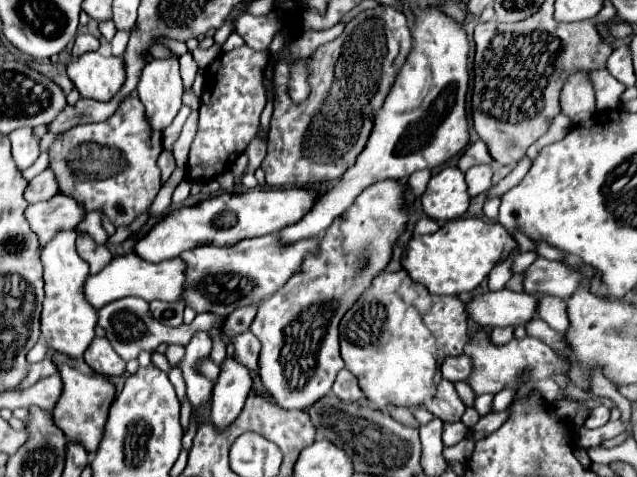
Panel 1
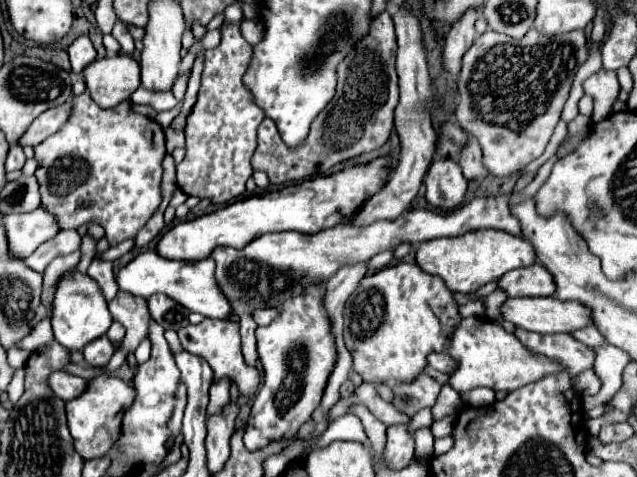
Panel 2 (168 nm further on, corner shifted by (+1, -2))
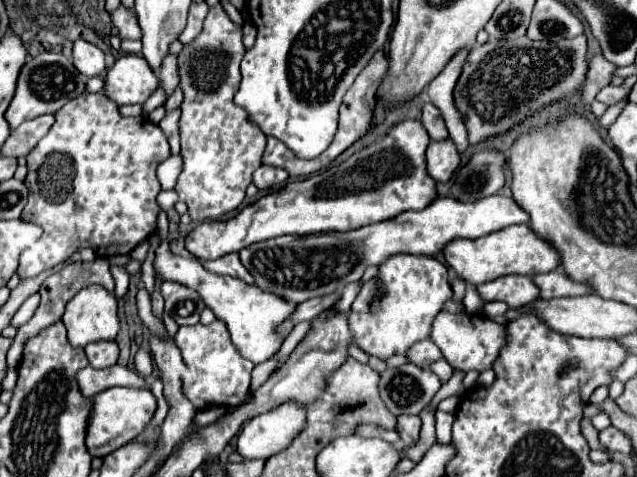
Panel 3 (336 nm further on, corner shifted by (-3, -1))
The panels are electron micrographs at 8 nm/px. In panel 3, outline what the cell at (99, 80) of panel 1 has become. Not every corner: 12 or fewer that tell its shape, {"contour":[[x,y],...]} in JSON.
{"contour":[[124,54],[106,72],[106,96],[144,104],[158,76],[142,56]]}

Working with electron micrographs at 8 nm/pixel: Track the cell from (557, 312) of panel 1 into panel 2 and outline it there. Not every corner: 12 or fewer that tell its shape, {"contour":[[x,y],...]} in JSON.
{"contour":[[578,329],[570,333],[576,341],[590,347],[604,345],[606,341],[594,329]]}

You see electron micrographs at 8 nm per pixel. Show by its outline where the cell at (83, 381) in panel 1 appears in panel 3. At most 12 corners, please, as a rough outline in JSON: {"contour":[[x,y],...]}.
{"contour":[[140,388],[94,396],[86,446],[108,456],[144,432],[158,408]]}

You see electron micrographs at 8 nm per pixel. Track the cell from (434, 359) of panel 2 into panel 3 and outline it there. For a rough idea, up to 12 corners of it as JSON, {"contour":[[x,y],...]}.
{"contour":[[422,340],[406,352],[408,362],[428,366],[442,358],[432,340]]}

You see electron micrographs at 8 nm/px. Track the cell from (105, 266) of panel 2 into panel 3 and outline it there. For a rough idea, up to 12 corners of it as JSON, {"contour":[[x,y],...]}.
{"contour":[[112,266],[116,296],[128,292],[130,274],[122,266]]}

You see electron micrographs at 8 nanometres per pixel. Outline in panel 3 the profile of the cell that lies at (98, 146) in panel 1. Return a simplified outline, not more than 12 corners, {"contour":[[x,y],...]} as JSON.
{"contour":[[70,100],[26,156],[22,280],[156,230],[160,126]]}

